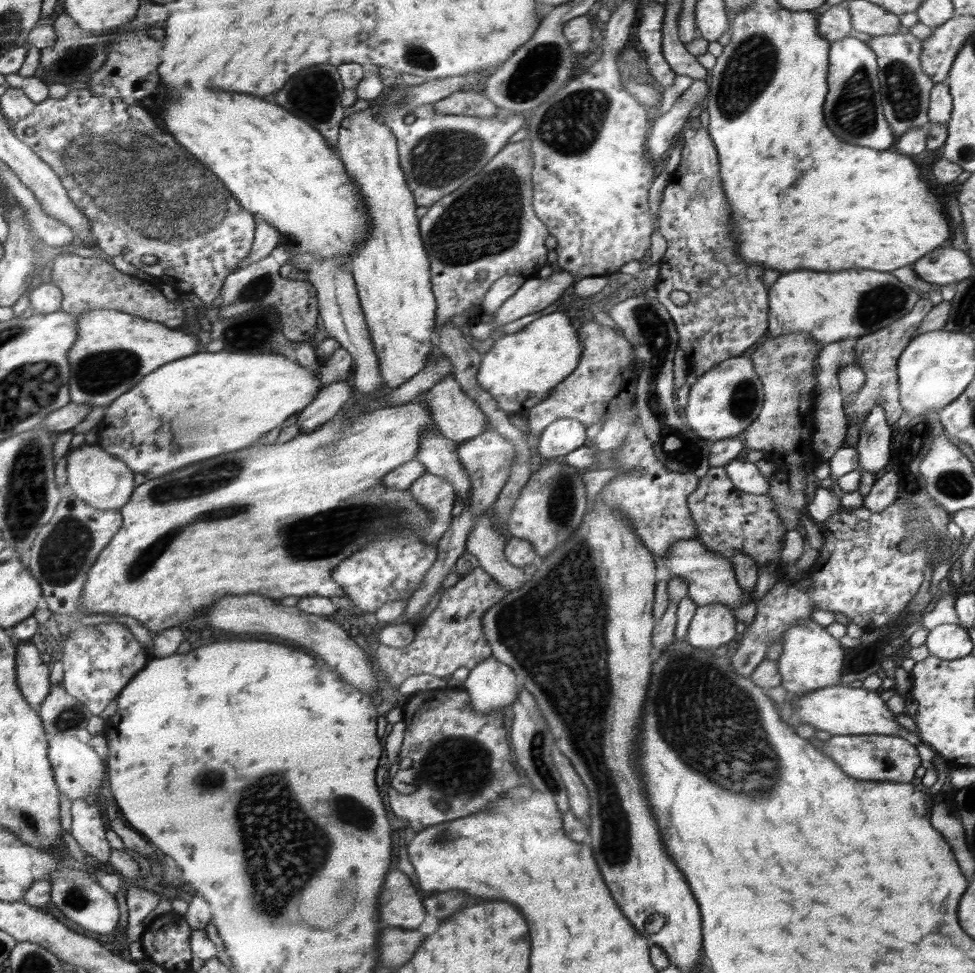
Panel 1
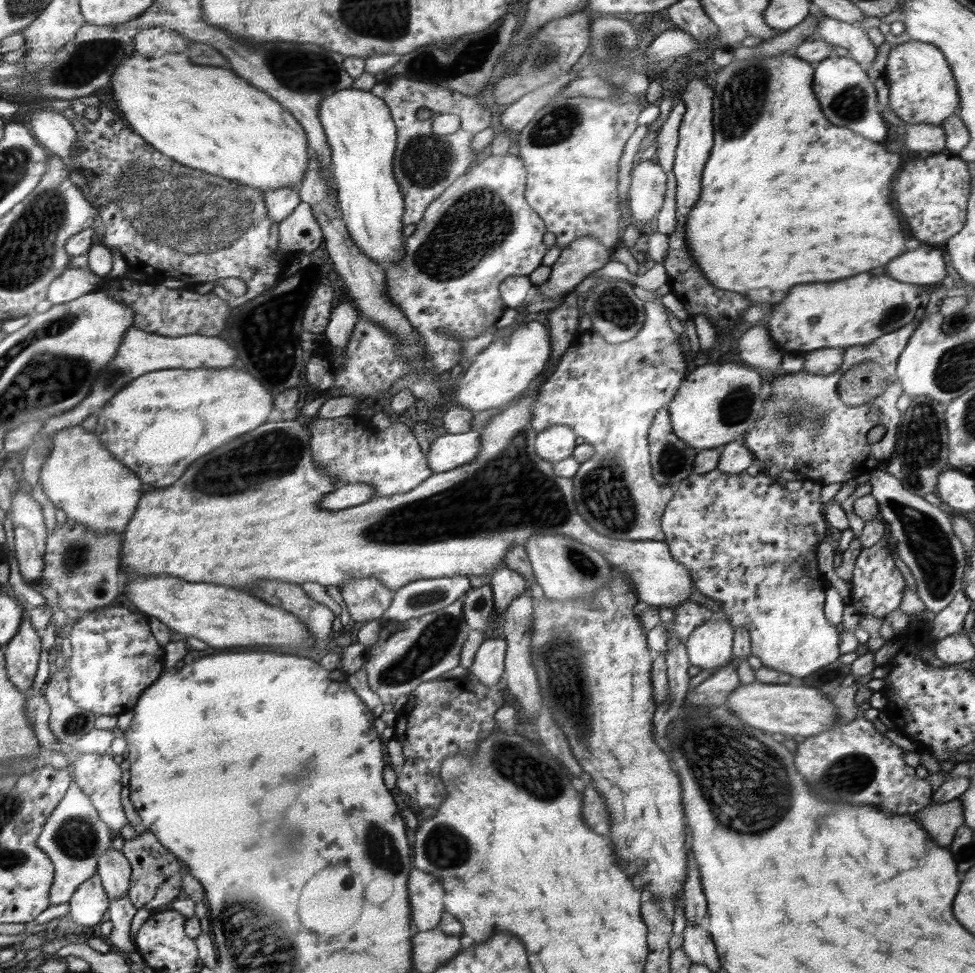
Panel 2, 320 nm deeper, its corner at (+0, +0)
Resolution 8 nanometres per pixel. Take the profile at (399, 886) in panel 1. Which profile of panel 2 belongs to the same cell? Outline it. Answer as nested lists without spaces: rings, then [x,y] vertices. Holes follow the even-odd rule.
[[[412,868],[407,887],[415,931],[425,932],[438,927],[445,912],[444,889],[440,882],[429,872]]]

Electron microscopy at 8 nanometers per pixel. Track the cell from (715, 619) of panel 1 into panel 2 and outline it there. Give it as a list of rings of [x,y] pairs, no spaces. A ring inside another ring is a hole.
[[[719,616],[695,628],[686,640],[689,663],[715,671],[731,662],[733,626]]]

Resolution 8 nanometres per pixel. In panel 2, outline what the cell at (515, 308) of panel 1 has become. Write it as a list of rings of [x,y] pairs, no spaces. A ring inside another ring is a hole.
[[[584,237],[574,239],[571,243],[567,244],[566,248],[561,250],[559,258],[556,260],[554,265],[551,266],[551,273],[548,282],[538,285],[540,288],[540,294],[544,298],[560,298],[564,293],[570,292],[576,288],[582,280],[589,275],[597,274],[598,271],[608,264],[611,258],[613,249],[605,247],[600,239],[596,237]]]

